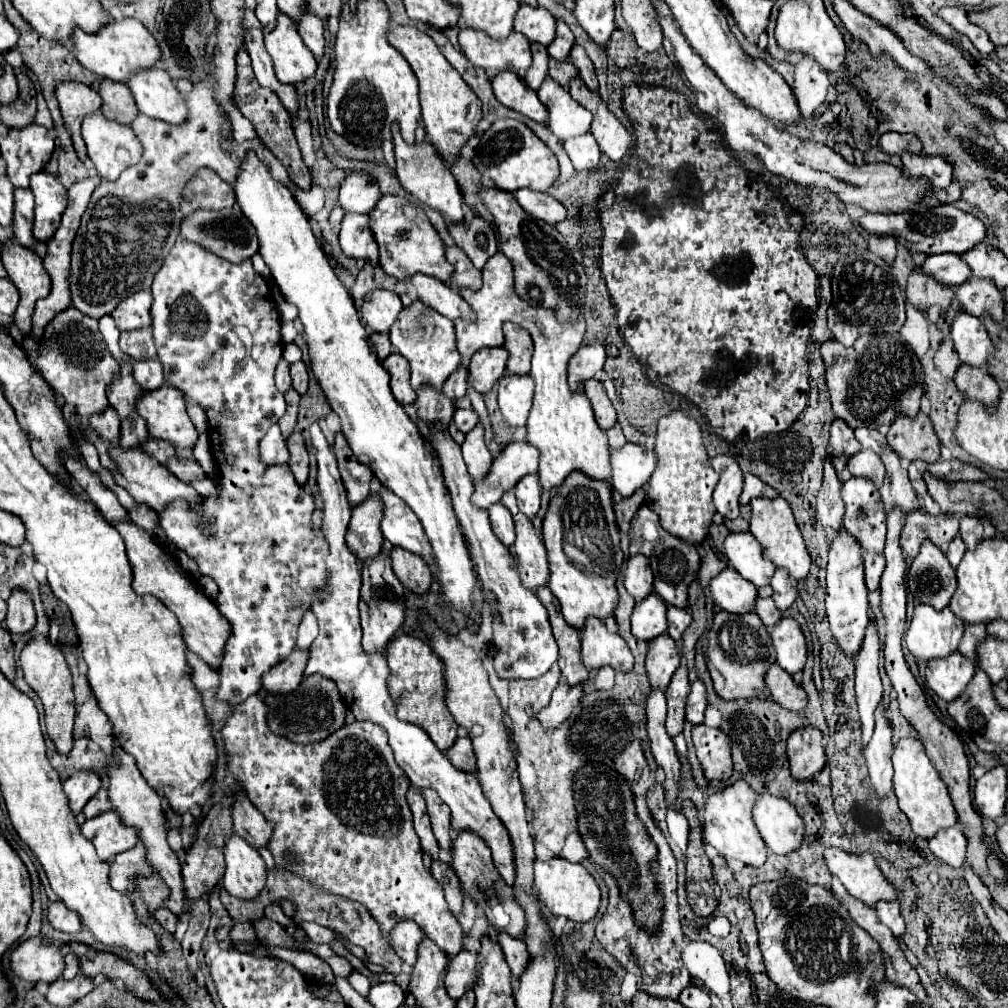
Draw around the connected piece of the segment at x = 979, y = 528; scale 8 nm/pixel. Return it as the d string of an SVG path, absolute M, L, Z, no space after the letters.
M962 516L960 518L960 536L966 542L968 550L972 550L980 540L992 538L996 534L994 524L986 520L986 516Z

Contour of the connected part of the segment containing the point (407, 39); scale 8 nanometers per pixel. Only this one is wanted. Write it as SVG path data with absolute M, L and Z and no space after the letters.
M394 26L388 34L390 44L404 54L420 82L420 104L426 124L426 136L450 164L456 162L464 144L474 136L476 126L482 118L482 102L472 92L472 88L462 80L456 68L442 56L438 46L430 36L412 26Z

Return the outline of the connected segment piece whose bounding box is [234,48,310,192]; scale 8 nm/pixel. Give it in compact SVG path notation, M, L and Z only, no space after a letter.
M244 48L238 50L236 66L238 66L238 82L236 82L236 90L234 90L234 104L252 122L256 134L266 144L266 148L286 166L290 180L298 188L302 188L304 192L310 190L310 170L300 156L300 148L298 148L298 142L296 142L294 130L292 130L292 120L290 120L288 112L282 108L282 104L278 102L278 96L274 96L274 92L270 92L268 88L262 88L258 84L258 80L254 80L254 72L250 68L250 56Z

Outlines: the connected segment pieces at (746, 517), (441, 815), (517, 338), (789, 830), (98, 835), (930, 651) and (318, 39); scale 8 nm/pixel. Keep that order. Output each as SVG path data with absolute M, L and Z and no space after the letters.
M742 506L742 514L734 520L724 520L726 528L730 532L744 532L748 530L748 522L750 522L750 506Z
M430 788L426 790L420 790L424 800L426 800L426 806L428 806L428 814L430 814L430 820L432 820L432 830L434 830L434 836L440 844L442 850L450 852L450 844L452 844L452 836L450 836L450 810L446 808L446 804L442 804L442 800L438 800L438 794Z
M504 324L504 348L508 340L510 360L506 364L510 374L528 374L530 372L530 358L532 358L532 338L528 330L518 324Z
M770 794L758 796L754 822L766 846L774 854L790 854L802 846L806 824L788 800Z
M114 808L102 816L84 820L80 830L96 844L96 852L102 860L108 860L110 856L114 858L138 844L138 828L126 828L122 820L118 820L118 812L114 812Z
M918 604L906 630L906 646L916 658L942 658L958 648L962 634L964 624L950 608L938 612L926 604Z
M304 14L300 24L298 24L298 32L304 40L304 44L312 50L312 54L322 60L324 56L324 24L320 18Z

